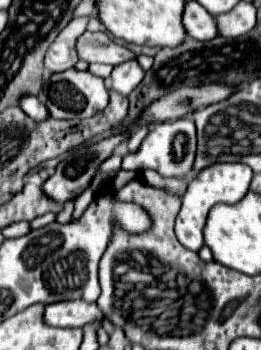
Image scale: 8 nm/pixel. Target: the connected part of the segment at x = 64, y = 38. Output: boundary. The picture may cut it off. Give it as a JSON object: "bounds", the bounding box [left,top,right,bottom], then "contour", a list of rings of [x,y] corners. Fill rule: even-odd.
{"bounds":[46,17,86,73],"contour":[[[86,17],[82,19],[74,19],[66,25],[64,31],[60,31],[60,35],[56,37],[56,41],[50,45],[48,53],[46,53],[46,69],[50,73],[60,73],[66,69],[72,69],[78,61],[78,53],[76,53],[76,41],[78,37],[86,31]]]}

